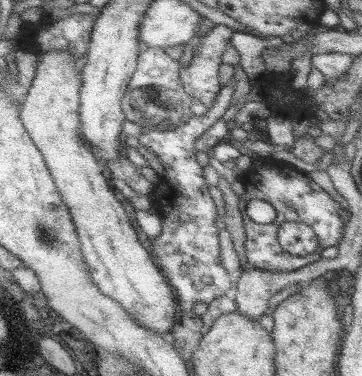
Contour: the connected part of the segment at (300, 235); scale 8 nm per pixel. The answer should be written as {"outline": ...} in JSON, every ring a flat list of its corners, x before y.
{"outline":[[284,222,277,232,280,247,290,255,305,256,314,253,319,244,313,229,302,222]]}

